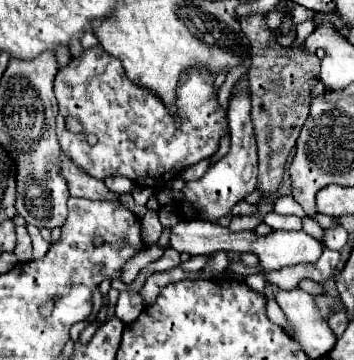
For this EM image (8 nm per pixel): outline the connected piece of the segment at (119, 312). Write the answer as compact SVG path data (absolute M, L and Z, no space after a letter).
M124 291L124 293L120 293L120 299L116 303L116 317L122 323L130 325L130 323L134 323L134 319L138 319L138 315L142 313L144 307L146 307L146 303L138 293Z

